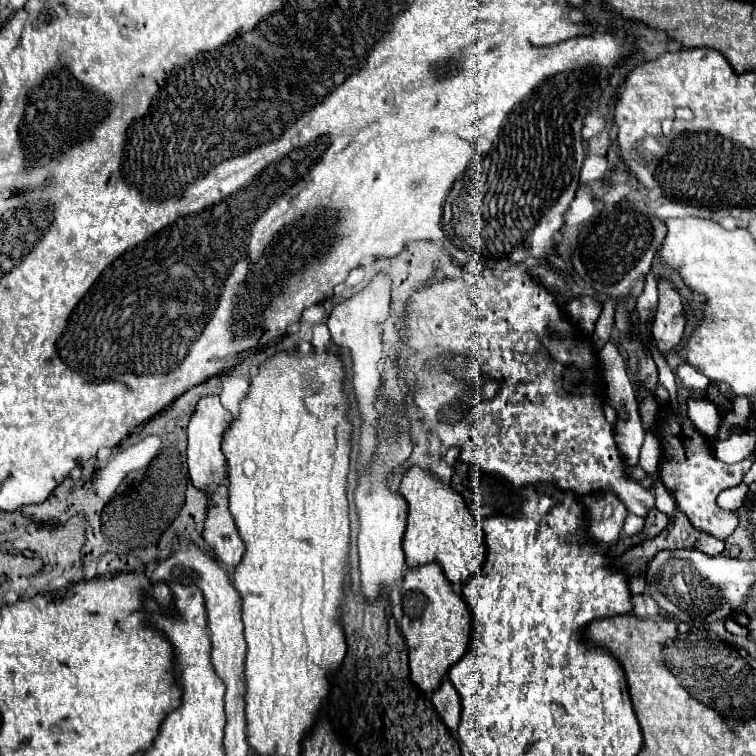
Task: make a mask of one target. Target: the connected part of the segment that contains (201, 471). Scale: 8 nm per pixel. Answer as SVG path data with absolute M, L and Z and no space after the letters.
M207 396L201 398L197 404L197 410L191 416L191 422L187 426L189 446L187 446L187 464L189 464L189 478L197 490L215 490L227 476L227 462L221 452L221 444L225 438L225 432L229 428L229 414L219 402L219 396Z

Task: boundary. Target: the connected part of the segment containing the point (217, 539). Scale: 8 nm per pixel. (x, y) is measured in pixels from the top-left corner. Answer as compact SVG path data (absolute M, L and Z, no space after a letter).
M221 484L209 498L203 538L209 542L209 546L215 550L217 558L223 564L227 566L239 564L245 552L245 544L229 512L229 494L227 494L225 484Z

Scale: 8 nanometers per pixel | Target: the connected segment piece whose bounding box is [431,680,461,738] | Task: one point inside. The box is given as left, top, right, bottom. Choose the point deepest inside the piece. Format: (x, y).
(446, 700)

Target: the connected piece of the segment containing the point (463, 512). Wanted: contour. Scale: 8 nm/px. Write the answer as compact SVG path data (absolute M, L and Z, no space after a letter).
M413 466L399 484L399 494L407 502L407 534L403 552L407 566L439 562L449 582L467 582L485 560L485 538L477 518L467 510L463 498L427 470Z

